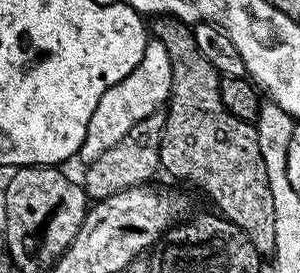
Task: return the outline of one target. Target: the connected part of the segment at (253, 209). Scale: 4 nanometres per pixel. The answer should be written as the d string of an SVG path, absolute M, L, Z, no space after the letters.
M159 16L150 23L149 30L154 41L165 44L165 52L169 52L169 64L173 72L171 81L171 97L165 106L167 119L165 132L161 136L160 167L168 170L175 178L183 182L192 182L199 190L207 193L207 198L212 202L214 209L223 217L229 219L257 248L260 256L271 256L275 253L273 244L273 196L269 192L269 175L265 173L265 160L261 160L261 144L254 125L249 122L237 120L228 110L223 109L221 88L219 87L220 72L201 56L195 43L194 29L188 23Z

